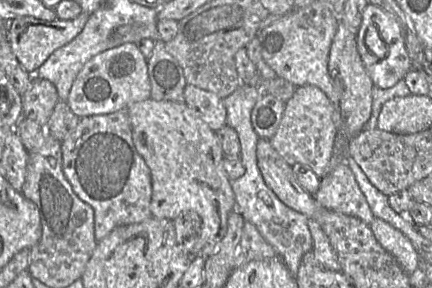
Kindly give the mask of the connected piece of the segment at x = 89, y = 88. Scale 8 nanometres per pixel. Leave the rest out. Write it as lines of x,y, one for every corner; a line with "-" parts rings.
131,42
95,55
84,64
71,87
66,101
71,111
80,118
110,114
151,98
147,60
137,44

